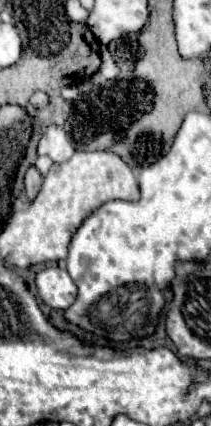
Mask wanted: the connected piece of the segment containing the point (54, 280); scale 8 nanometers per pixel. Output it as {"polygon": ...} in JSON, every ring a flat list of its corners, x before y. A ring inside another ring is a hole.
{"polygon":[[47,267,37,275,39,297,53,309,69,309,75,303,77,289,69,273,59,267]]}

